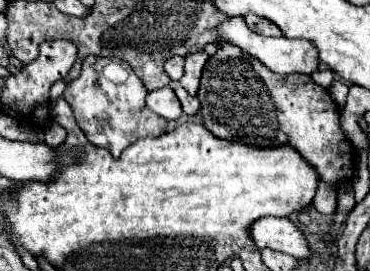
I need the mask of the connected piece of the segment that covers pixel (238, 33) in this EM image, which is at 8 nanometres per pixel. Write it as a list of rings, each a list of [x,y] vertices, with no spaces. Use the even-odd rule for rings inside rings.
[[[231,17],[227,23],[219,25],[219,39],[221,41],[231,41],[237,47],[241,47],[243,51],[255,55],[265,67],[269,67],[273,73],[279,75],[289,75],[289,73],[305,73],[311,75],[313,71],[319,69],[319,51],[317,47],[313,47],[307,41],[299,41],[299,39],[285,39],[285,37],[265,37],[259,33],[253,33],[247,25],[243,17]]]

